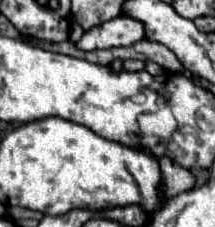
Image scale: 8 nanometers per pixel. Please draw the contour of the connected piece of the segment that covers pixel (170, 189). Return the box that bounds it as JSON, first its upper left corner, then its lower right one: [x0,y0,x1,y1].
[159,156,195,198]

